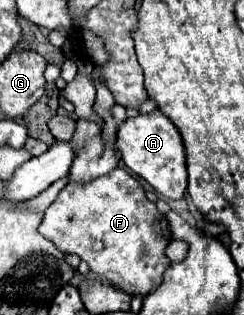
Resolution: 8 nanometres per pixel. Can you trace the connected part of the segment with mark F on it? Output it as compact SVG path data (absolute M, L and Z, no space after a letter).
M119 167L87 185L67 183L45 211L39 233L53 241L59 251L79 255L89 263L91 271L103 275L107 281L129 295L147 295L157 289L157 285L163 281L165 269L171 265L171 261L165 257L165 247L171 241L171 231L165 215L161 215L155 203L145 197L143 187L125 169Z

